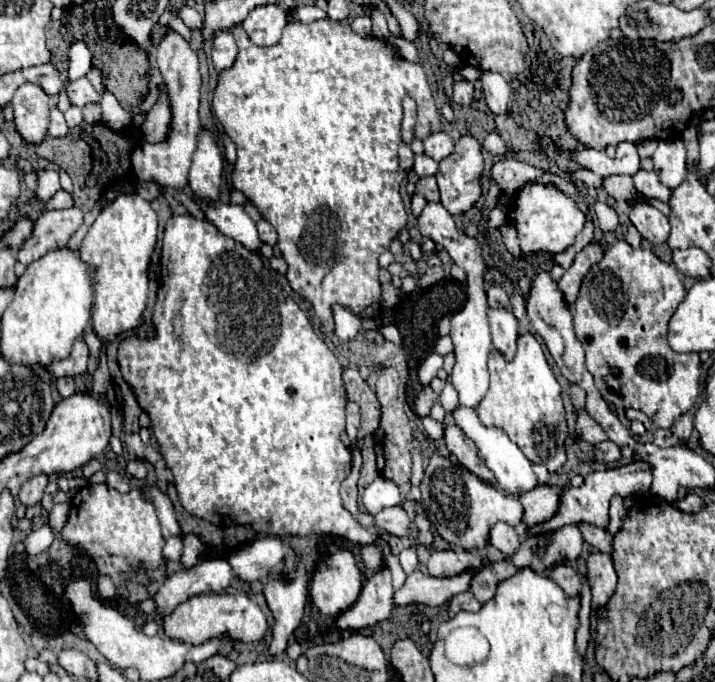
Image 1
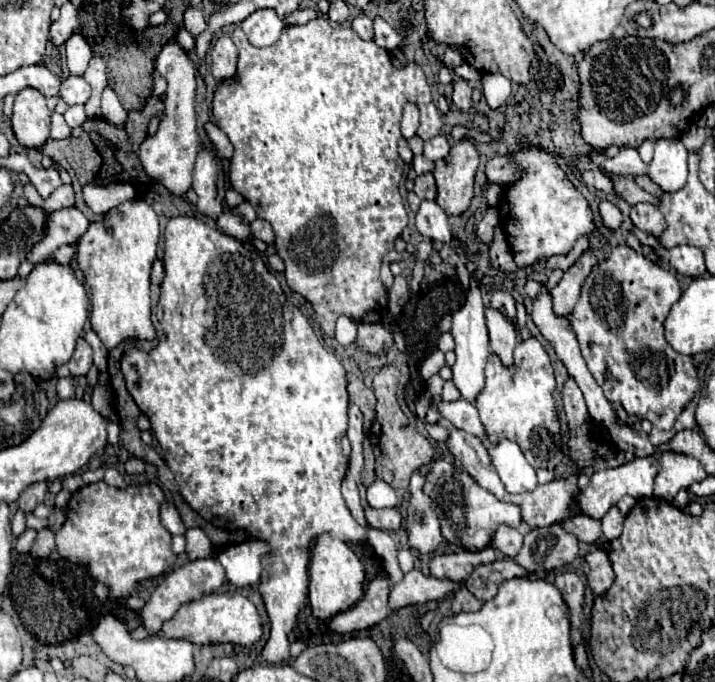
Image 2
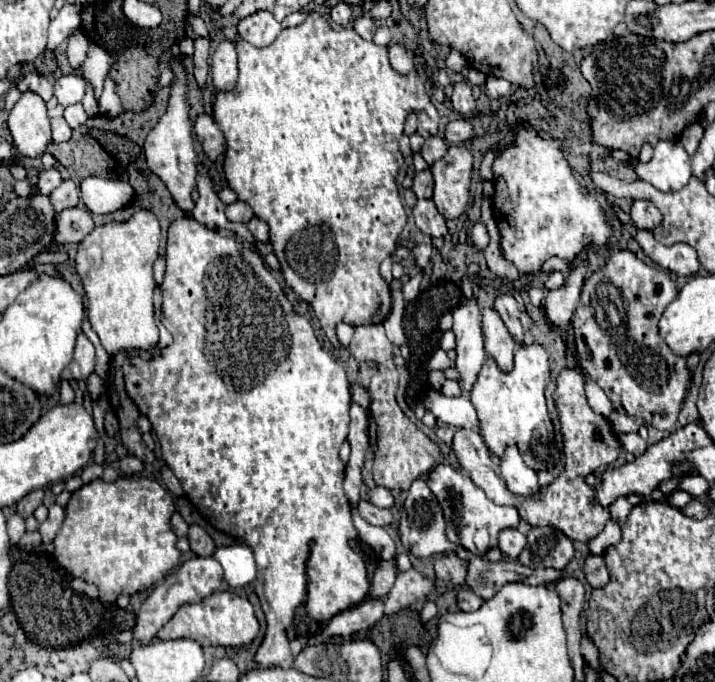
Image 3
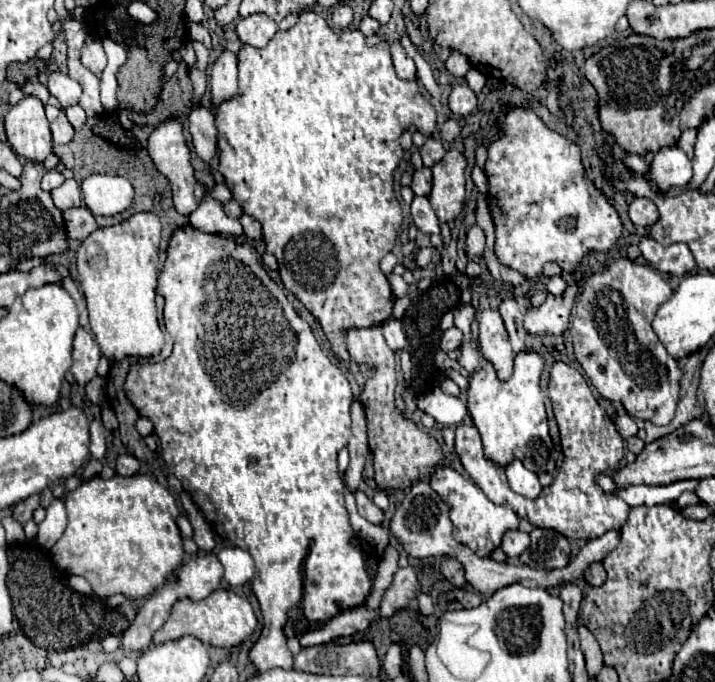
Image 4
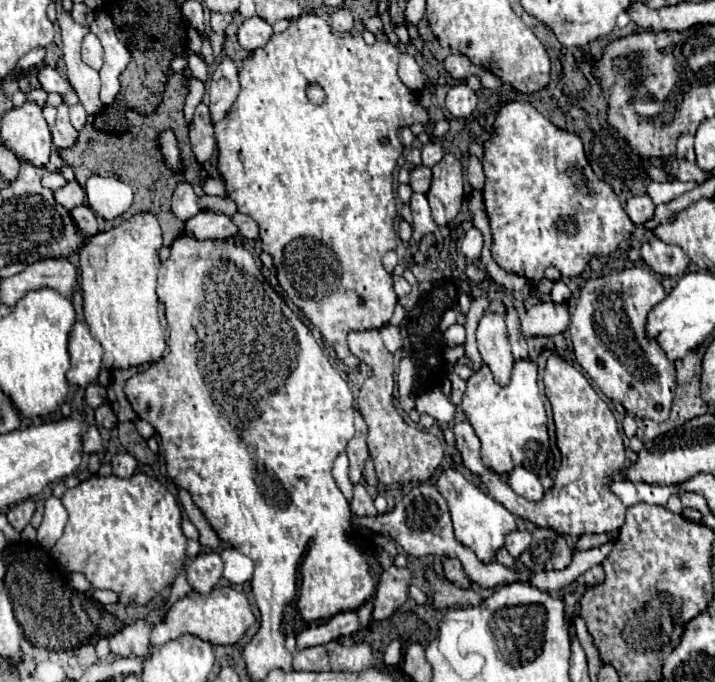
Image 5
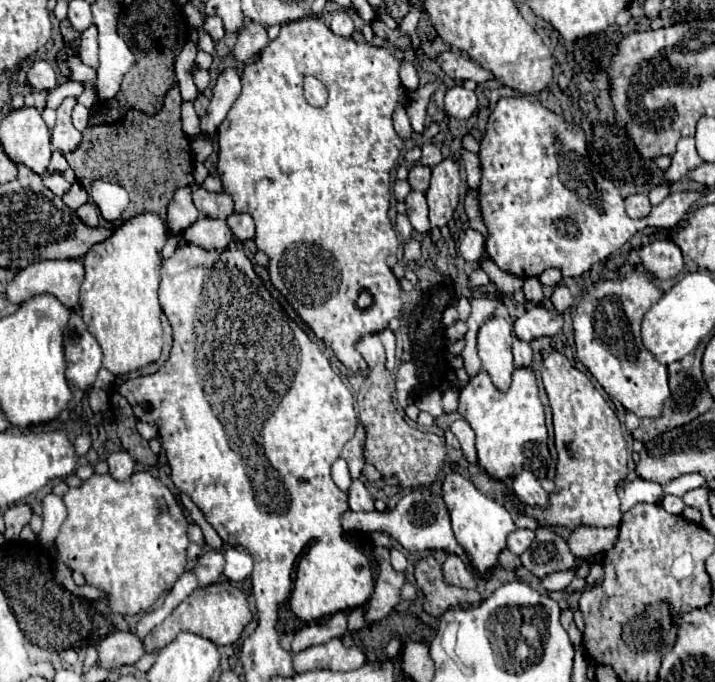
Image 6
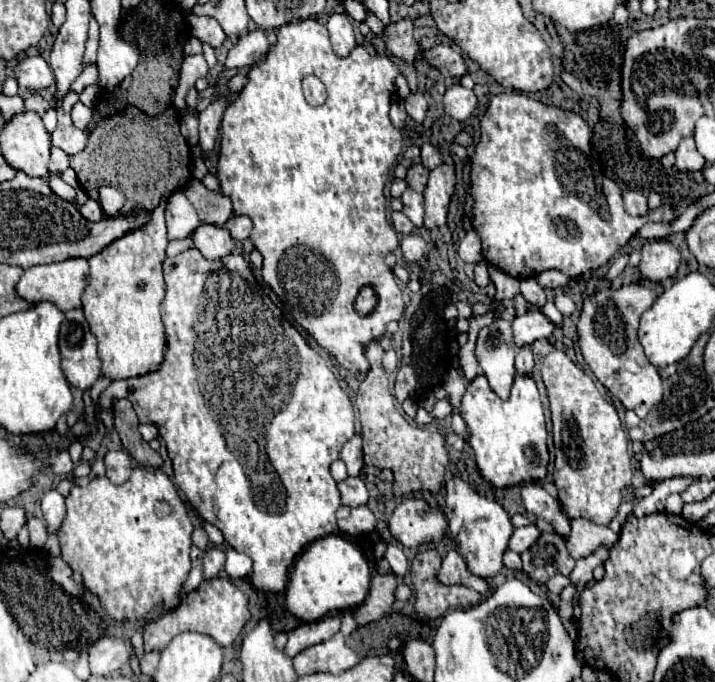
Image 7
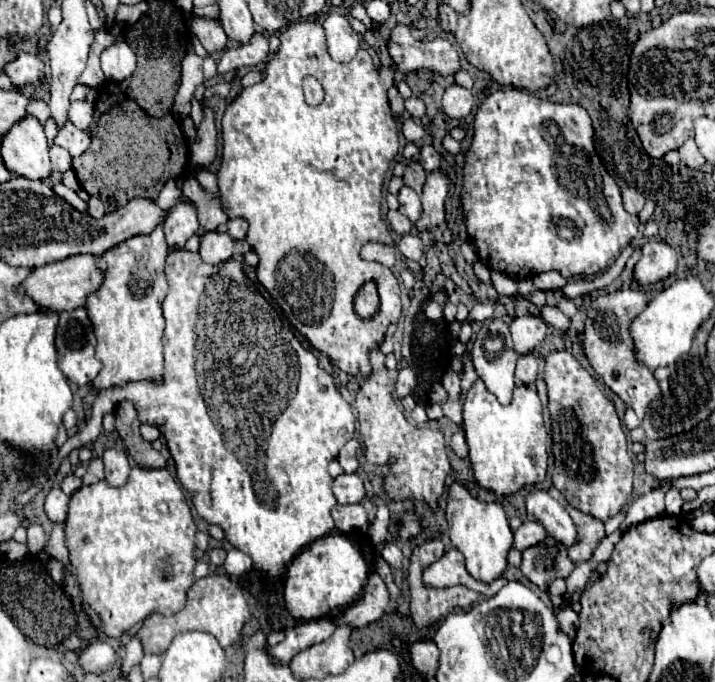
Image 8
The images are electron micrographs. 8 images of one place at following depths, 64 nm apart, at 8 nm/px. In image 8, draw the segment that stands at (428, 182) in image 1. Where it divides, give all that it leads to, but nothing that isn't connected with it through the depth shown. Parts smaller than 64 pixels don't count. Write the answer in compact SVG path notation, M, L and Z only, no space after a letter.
M410 162L404 172L404 184L414 188L420 194L424 188L424 182L426 182L426 170L418 162Z

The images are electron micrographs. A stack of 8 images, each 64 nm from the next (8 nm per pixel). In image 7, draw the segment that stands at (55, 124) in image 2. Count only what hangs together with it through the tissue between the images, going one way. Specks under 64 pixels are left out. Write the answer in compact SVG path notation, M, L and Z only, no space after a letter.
M70 92L64 96L62 106L56 110L58 112L58 126L52 132L52 146L62 148L66 154L78 154L86 146L86 134L82 130L78 130L70 118L70 110L76 102L78 102L78 94Z

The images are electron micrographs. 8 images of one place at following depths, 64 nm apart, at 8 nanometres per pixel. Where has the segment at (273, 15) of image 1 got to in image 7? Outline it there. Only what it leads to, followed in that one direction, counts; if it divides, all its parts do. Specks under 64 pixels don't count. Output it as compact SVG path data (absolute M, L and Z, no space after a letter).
M256 28L244 36L240 36L238 44L228 52L226 58L226 66L228 68L246 68L252 66L254 62L258 62L260 58L266 56L268 52L268 40L266 40L266 32L262 28Z

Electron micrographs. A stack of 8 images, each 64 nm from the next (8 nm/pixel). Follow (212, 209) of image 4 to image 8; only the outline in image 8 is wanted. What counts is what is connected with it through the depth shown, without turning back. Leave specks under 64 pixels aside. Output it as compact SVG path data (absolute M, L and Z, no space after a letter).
M206 232L200 236L200 256L208 264L222 264L234 254L234 240L224 232Z

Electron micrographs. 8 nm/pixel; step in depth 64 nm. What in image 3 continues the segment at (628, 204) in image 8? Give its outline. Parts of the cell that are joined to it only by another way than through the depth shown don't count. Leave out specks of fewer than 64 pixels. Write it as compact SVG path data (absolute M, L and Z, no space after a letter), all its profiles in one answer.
M634 200L630 218L642 230L654 230L662 224L662 212L648 200Z

